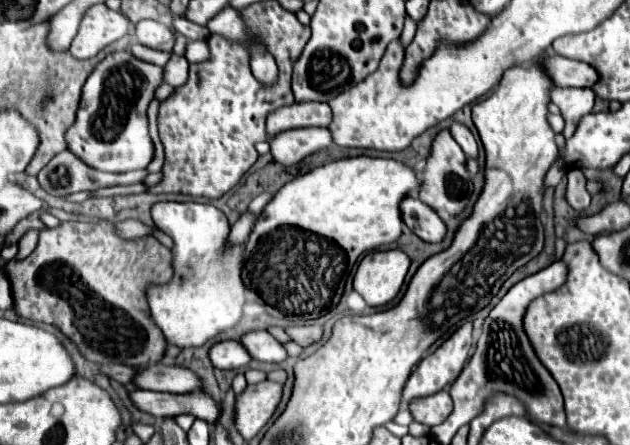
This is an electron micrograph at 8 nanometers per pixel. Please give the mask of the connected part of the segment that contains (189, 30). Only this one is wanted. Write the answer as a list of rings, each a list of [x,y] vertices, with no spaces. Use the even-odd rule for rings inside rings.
[[[175,16],[173,28],[177,32],[181,32],[187,40],[205,40],[209,36],[209,30],[205,26],[197,26],[197,24],[189,22],[189,20],[183,20],[181,16]]]

